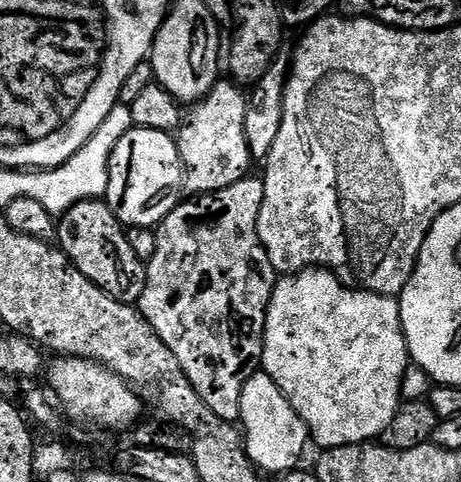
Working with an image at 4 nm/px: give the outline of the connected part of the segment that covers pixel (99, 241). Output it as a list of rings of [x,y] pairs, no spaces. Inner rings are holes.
[[[104,199],[84,200],[71,206],[71,210],[64,212],[56,221],[55,240],[61,251],[69,257],[71,263],[87,278],[91,278],[91,282],[99,285],[111,298],[132,305],[136,305],[140,301],[145,289],[146,265],[137,257],[135,250],[131,250],[131,242],[126,229],[115,218],[115,214]]]

